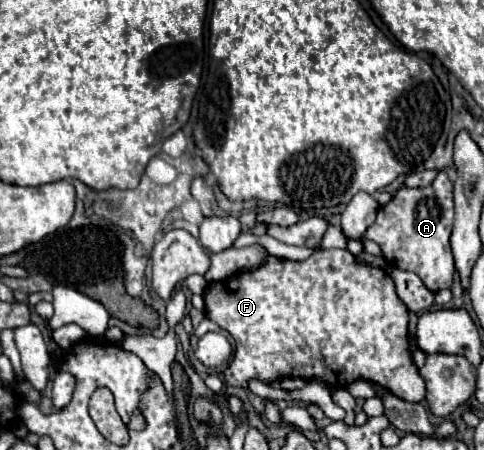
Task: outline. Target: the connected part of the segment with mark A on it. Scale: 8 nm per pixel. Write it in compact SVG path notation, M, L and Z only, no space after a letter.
M445 170L437 172L431 186L417 190L397 190L393 200L379 208L377 220L363 236L381 246L385 260L401 270L415 272L431 292L453 286L455 260L449 246L453 226L453 184Z

